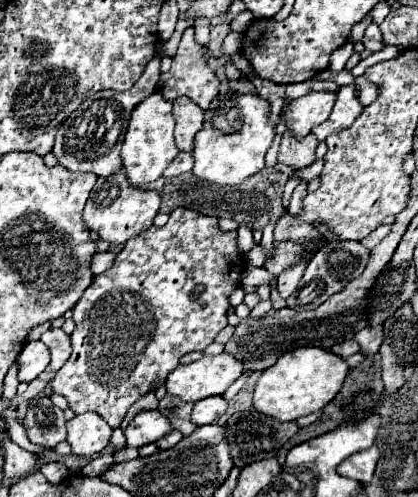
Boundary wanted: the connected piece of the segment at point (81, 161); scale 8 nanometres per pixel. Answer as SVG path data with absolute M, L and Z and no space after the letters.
M154 57L146 65L140 81L136 81L136 85L130 91L118 93L106 89L84 99L84 103L58 127L56 141L52 147L52 153L56 155L58 163L70 171L92 171L100 177L120 171L122 167L120 147L126 135L130 113L140 101L144 101L154 93L158 79L160 79L160 57Z

